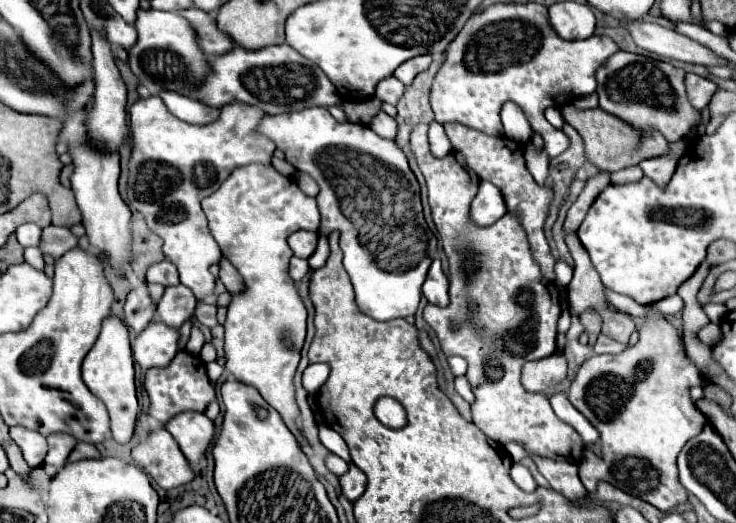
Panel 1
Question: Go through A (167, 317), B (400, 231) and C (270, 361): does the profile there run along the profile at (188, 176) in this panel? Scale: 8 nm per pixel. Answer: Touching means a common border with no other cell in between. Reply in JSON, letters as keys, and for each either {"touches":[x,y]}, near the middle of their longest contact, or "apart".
{"A":{"touches":[190,289]},"B":{"touches":[264,134]},"C":{"touches":[215,191]}}

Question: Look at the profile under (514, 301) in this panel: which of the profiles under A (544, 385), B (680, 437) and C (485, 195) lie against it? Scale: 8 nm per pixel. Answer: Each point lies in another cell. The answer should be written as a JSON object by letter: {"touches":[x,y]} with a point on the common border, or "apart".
{"A":{"touches":[521,375]},"B":{"touches":[582,456]},"C":{"touches":[472,218]}}

